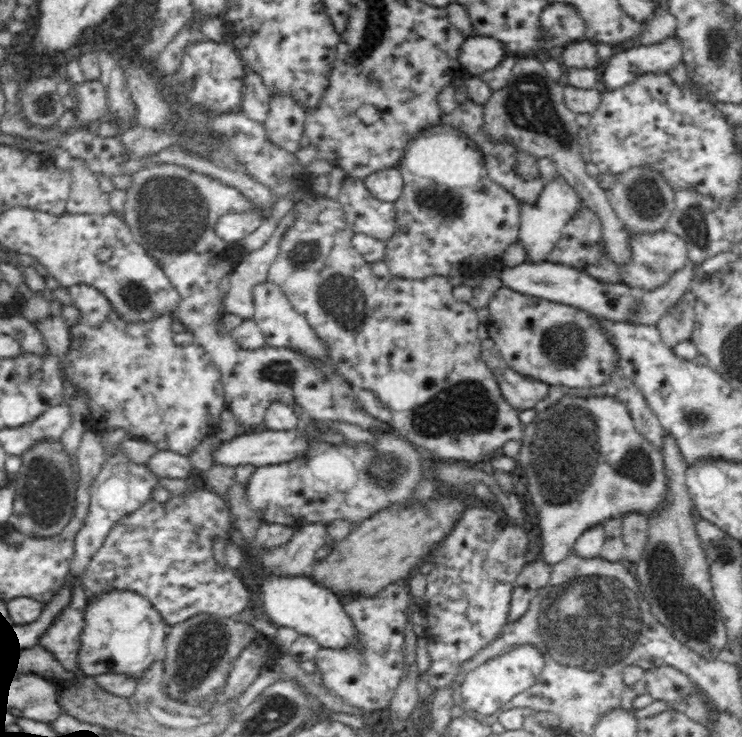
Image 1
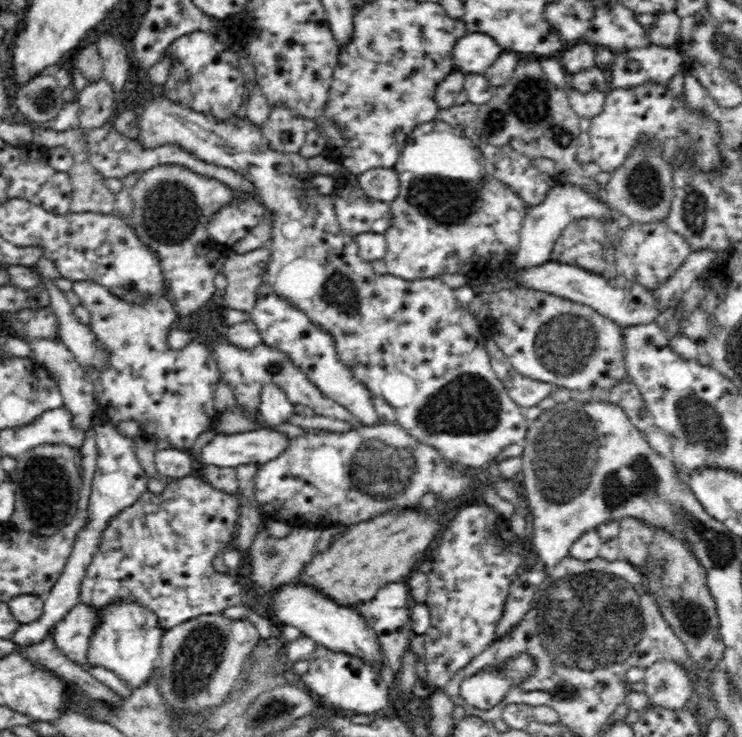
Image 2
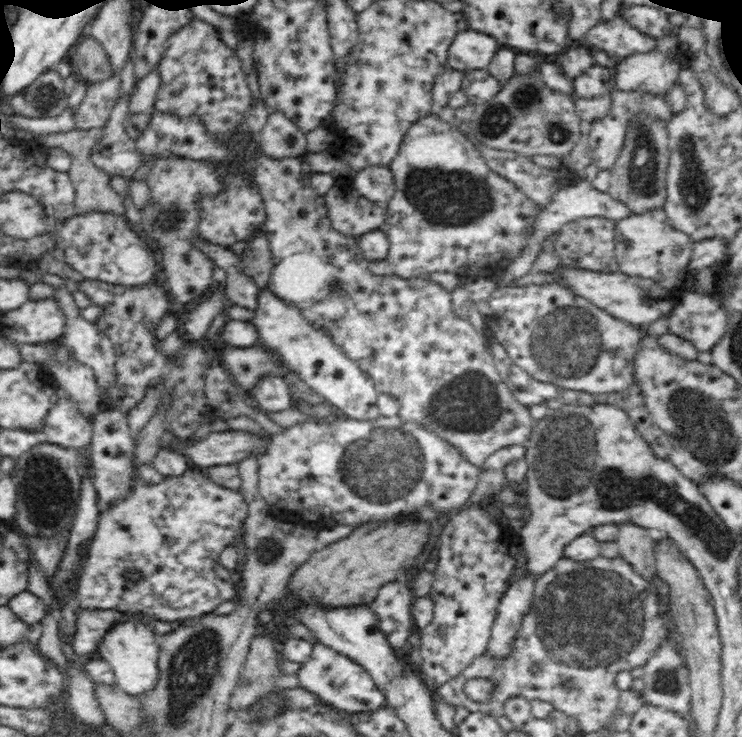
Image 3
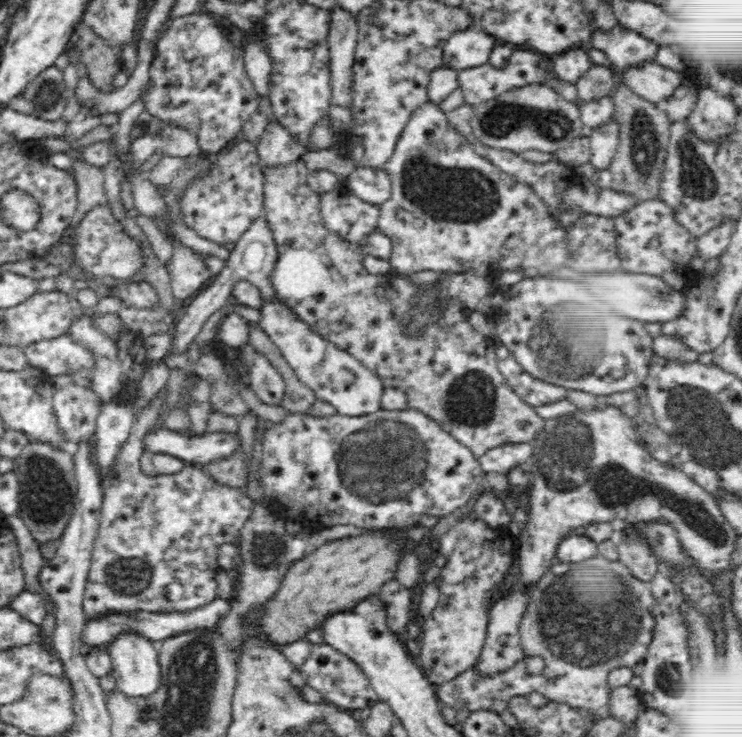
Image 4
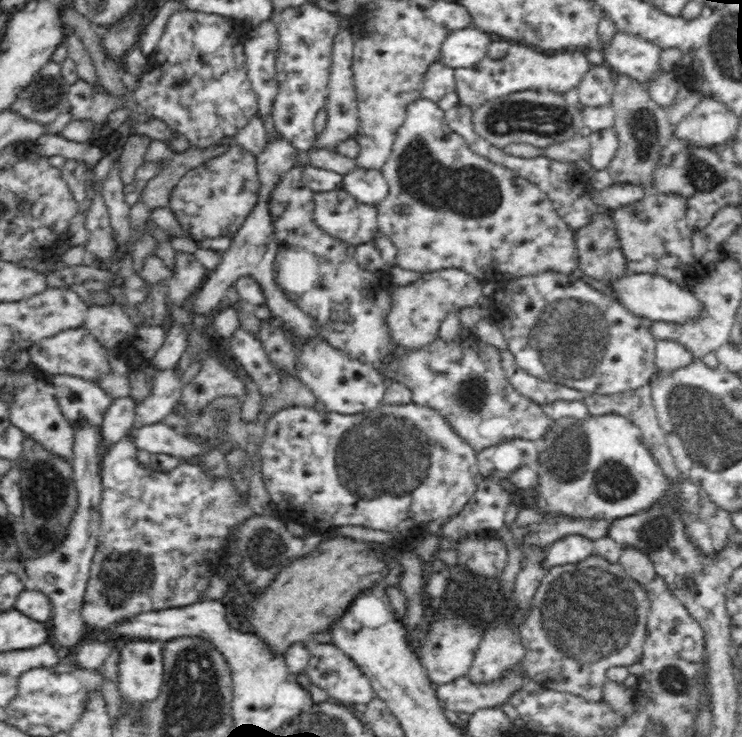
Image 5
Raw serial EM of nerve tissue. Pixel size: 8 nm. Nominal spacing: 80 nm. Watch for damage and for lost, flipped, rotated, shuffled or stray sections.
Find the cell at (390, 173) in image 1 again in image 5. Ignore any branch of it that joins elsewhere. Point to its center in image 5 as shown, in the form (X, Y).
(368, 186)

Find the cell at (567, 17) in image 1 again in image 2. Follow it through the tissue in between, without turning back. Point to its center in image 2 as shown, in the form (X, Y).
(571, 16)

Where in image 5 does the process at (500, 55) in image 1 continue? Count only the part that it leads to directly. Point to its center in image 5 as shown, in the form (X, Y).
(465, 48)

